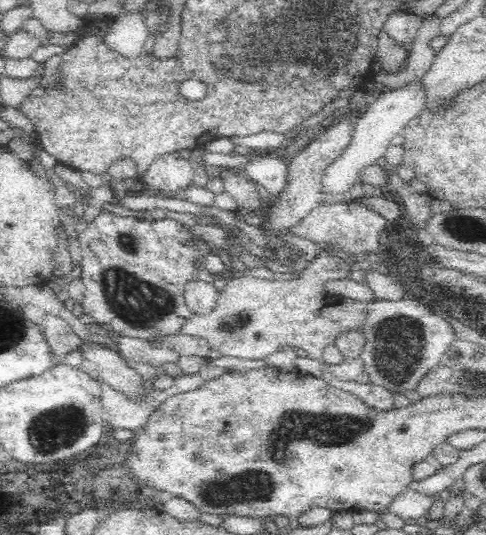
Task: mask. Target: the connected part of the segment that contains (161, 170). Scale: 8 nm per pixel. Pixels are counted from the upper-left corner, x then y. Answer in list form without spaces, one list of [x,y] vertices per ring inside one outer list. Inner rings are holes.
[[[177,151],[162,153],[146,170],[146,184],[142,188],[175,196],[193,183],[193,167],[192,161],[180,158]]]

